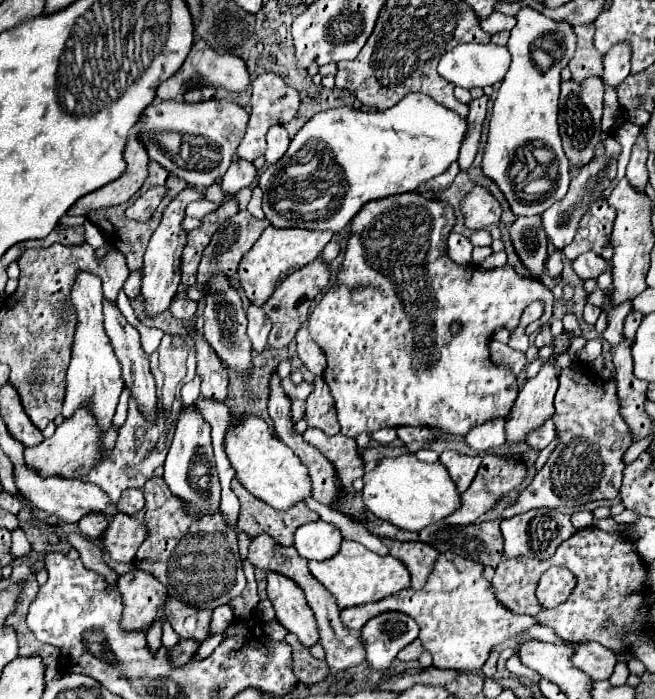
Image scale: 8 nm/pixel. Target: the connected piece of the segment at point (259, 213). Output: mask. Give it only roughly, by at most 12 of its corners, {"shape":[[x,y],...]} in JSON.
{"shape":[[255,186],[247,210],[255,218],[263,218],[261,196],[263,192]]}

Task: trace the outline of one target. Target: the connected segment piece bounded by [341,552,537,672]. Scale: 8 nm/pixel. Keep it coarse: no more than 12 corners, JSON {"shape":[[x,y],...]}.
{"shape":[[439,554],[421,590],[345,608],[361,630],[403,612],[433,666],[481,670],[537,624],[495,600],[482,564]]}

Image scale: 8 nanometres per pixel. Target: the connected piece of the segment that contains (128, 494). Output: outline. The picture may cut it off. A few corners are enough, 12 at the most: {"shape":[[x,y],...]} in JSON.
{"shape":[[125,490],[117,502],[119,512],[137,514],[145,506],[141,490]]}

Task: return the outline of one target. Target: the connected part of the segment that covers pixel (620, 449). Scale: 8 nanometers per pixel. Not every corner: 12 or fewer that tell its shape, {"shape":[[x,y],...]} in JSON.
{"shape":[[559,372],[555,450],[501,518],[617,498],[615,382]]}

